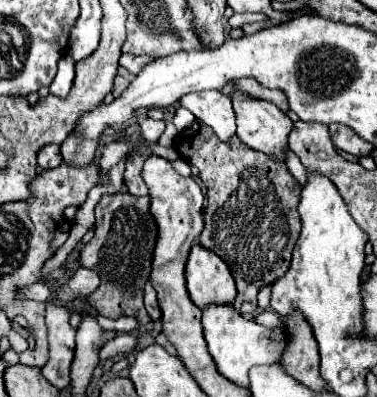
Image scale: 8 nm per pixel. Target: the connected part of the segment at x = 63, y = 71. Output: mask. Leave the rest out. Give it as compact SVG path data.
M64 55L64 59L60 59L58 63L58 73L50 85L50 93L56 97L66 97L70 93L74 81L74 63L72 59L68 59L68 55Z

